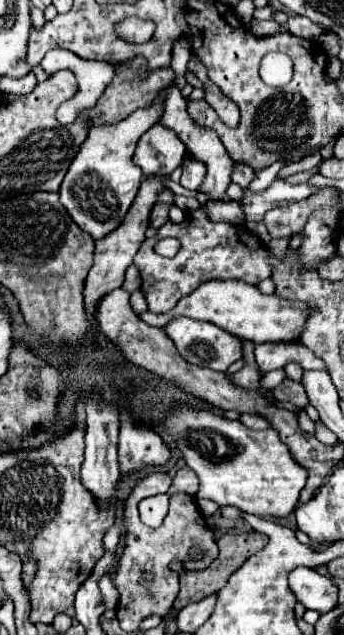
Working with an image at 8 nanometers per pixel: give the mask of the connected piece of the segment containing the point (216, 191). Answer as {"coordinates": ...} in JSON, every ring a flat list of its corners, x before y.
{"coordinates":[[177,86,165,88,163,94,165,94,165,96,163,96,165,100,163,100,163,114,161,114,159,124,163,124,165,128,177,132,177,136,183,140,183,144,187,146,187,150,189,150,191,154,195,154,197,158,201,158,201,162,205,162,205,166,207,166,207,176,205,176,205,180,203,180,203,184,201,184,201,192,209,192,213,200,225,198,225,190,227,190,227,186,231,184,231,178,229,178,229,176,231,176,231,166,233,166,233,160,229,158,225,146,221,144,219,136,215,134,213,128,201,126,201,124,197,124,197,122,189,116,189,112,187,112,187,100,183,98,183,94,179,92]]}

